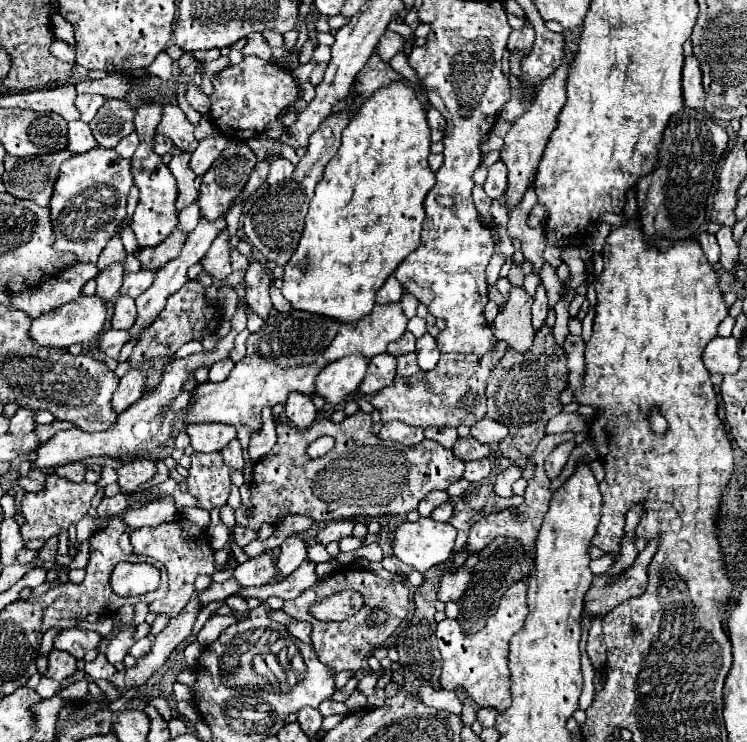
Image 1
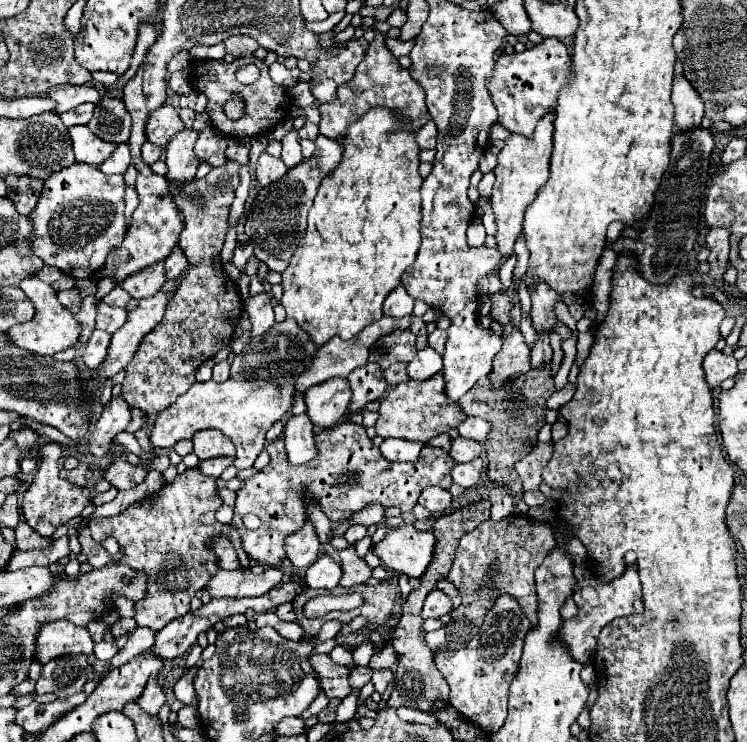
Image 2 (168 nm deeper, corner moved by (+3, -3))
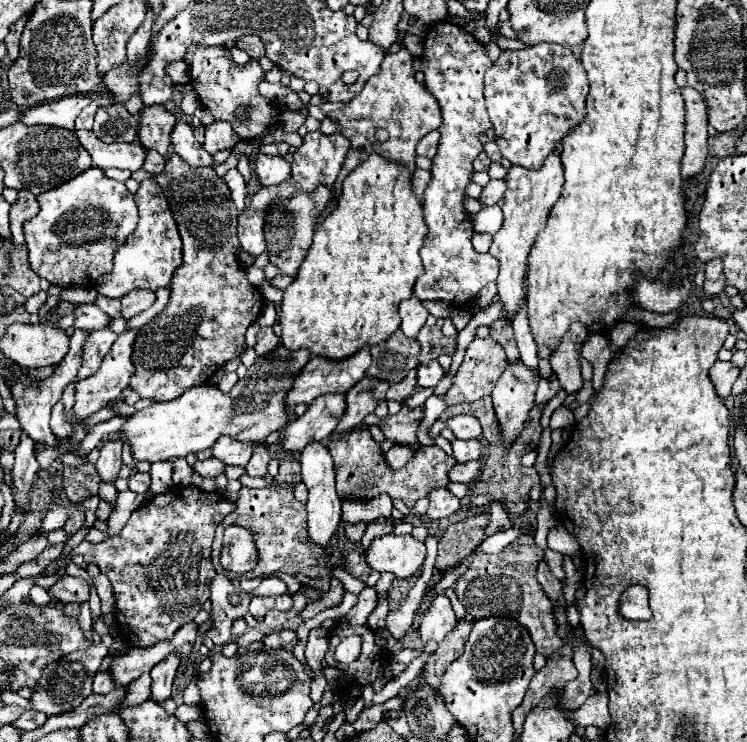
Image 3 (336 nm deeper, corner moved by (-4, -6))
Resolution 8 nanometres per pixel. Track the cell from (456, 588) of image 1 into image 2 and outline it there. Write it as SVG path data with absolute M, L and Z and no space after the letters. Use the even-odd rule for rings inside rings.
M432 589L432 593L428 593L426 603L422 607L422 619L440 619L442 615L450 613L450 609L452 609L450 597L440 589Z

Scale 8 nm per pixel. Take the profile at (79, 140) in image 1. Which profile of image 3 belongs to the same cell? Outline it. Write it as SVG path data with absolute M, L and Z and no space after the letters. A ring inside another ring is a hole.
M75 130L79 142L83 148L91 154L93 164L101 170L107 168L127 168L127 170L139 170L145 162L145 148L141 148L137 142L131 144L105 144L103 140L97 140L93 130Z

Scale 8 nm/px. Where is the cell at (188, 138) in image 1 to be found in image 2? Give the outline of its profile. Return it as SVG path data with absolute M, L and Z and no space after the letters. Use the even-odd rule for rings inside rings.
M162 105L152 111L146 121L146 139L158 147L166 147L174 133L182 131L184 123L172 105Z

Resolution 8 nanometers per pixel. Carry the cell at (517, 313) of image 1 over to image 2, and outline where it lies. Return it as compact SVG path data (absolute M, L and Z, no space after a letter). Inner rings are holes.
M508 323L504 325L502 331L502 349L494 357L494 365L488 375L490 385L494 389L504 387L518 375L524 375L528 371L530 371L530 349L524 343L522 333L512 323Z

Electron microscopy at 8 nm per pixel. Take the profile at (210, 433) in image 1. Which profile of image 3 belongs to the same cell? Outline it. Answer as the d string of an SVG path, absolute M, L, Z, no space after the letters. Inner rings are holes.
M221 436L221 440L217 440L213 446L213 456L225 464L231 466L245 466L251 458L251 444L249 442L239 442L233 440L229 436Z

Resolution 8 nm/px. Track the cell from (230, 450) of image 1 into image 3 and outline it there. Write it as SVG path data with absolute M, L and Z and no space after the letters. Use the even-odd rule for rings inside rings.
M209 458L209 460L197 462L197 464L193 466L193 470L195 470L197 474L201 474L203 478L217 478L219 474L225 472L225 464L223 464L221 460L217 460L217 458Z

